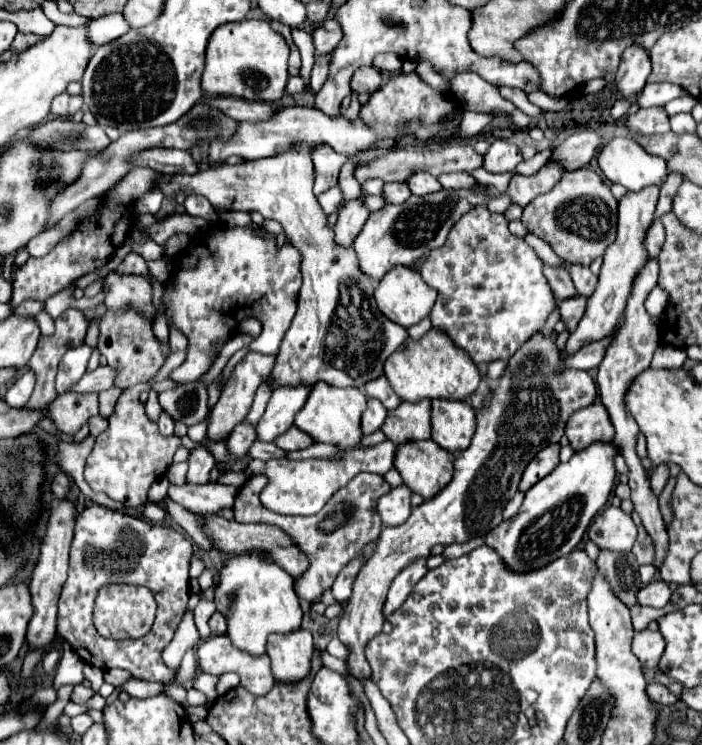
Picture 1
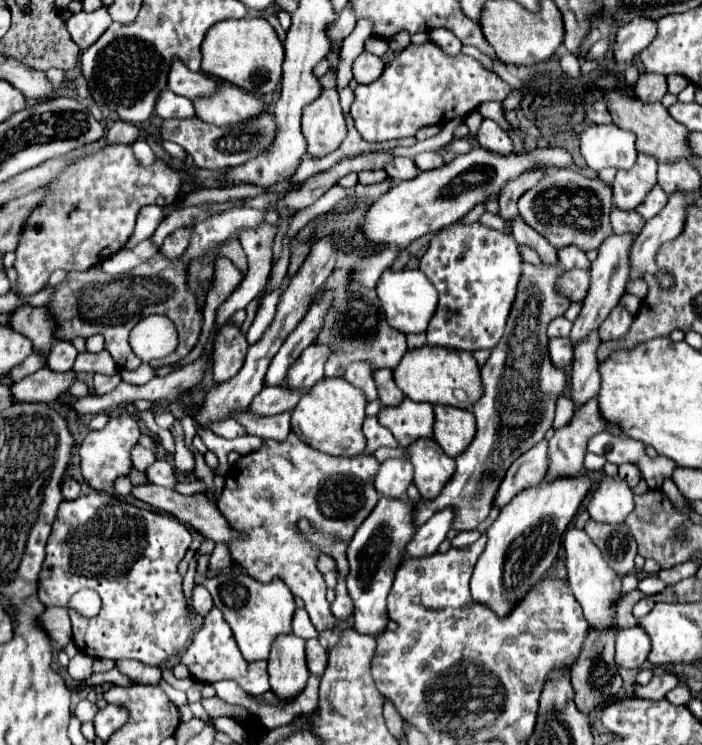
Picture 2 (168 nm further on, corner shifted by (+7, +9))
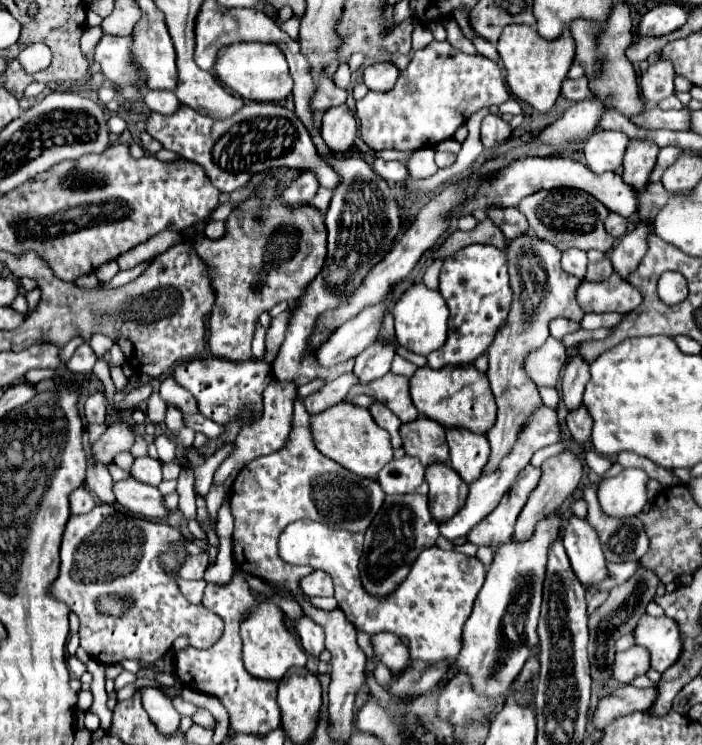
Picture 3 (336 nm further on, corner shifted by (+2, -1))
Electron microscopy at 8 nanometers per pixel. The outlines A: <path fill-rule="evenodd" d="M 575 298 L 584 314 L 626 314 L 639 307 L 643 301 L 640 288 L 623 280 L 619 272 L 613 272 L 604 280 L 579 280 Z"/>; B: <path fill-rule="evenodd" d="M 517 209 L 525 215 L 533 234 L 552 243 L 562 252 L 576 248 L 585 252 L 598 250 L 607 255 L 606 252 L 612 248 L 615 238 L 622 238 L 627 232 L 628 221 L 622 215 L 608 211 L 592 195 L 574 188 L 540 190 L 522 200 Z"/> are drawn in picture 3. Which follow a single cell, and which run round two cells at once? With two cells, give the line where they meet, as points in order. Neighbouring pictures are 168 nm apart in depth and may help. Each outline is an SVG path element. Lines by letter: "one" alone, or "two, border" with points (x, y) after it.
A: one
B: two, border (611, 212), (604, 219), (603, 226), (614, 238)

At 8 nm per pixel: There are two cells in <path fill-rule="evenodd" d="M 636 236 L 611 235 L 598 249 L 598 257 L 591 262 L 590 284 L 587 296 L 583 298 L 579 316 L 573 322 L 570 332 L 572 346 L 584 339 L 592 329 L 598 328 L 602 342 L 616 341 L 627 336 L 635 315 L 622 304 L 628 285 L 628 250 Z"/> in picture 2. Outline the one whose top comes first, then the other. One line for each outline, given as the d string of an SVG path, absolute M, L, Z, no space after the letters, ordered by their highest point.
M611 235L603 241L598 249L598 257L591 262L590 268L590 284L587 296L583 298L580 306L579 316L573 322L570 332L572 346L578 341L584 339L592 329L602 325L610 311L616 307L616 304L622 300L622 296L626 294L626 286L628 285L628 250L631 250L631 244L636 236Z
M621 301L618 302L602 325L598 327L601 341L616 341L627 336L634 321L635 315L631 314Z

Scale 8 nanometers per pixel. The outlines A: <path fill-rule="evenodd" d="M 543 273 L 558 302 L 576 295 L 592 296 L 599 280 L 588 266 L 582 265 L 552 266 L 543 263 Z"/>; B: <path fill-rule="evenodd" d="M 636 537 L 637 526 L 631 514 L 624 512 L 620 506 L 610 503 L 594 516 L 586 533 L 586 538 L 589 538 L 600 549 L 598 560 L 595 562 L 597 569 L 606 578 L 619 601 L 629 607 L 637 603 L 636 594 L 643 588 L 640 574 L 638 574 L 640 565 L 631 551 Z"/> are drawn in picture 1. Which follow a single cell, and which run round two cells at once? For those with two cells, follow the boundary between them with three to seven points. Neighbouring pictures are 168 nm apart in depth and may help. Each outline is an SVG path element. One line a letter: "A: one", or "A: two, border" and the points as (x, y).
A: two, border (566, 266), (571, 280), (577, 294)
B: two, border (600, 549), (607, 548), (615, 552), (630, 551)

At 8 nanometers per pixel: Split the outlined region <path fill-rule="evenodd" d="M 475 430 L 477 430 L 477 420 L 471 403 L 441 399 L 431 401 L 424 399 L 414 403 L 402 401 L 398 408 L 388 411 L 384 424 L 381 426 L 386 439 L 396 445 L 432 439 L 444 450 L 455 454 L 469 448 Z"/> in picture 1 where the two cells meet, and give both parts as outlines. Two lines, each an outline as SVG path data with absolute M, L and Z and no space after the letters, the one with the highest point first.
M402 401L398 408L387 413L381 431L396 445L431 439L431 401Z
M431 400L431 439L452 453L469 448L477 420L475 409L468 401Z

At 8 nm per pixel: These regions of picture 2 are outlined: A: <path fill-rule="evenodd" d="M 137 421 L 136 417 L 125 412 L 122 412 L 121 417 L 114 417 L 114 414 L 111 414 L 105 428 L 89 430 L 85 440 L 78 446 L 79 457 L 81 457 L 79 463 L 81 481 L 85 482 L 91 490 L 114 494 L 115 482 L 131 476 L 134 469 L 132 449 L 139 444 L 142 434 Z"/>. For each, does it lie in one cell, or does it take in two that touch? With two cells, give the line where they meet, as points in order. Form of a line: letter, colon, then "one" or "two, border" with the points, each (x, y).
A: one

